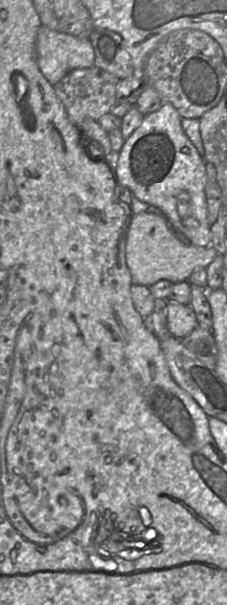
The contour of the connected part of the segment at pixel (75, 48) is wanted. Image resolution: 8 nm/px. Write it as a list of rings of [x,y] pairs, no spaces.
[[[41,25],[36,39],[36,60],[44,77],[53,86],[69,72],[94,65],[89,38],[78,38]]]

